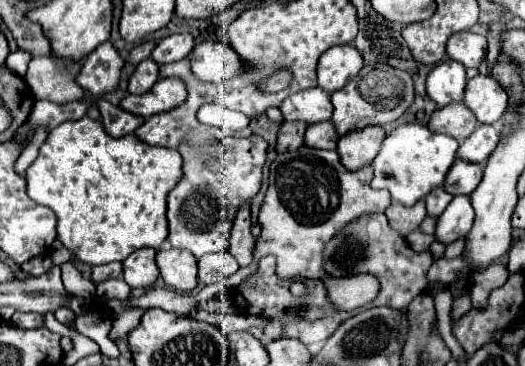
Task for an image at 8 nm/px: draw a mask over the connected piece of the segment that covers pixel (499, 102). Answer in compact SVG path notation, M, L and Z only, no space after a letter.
M476 75L466 85L464 103L476 115L478 123L486 123L486 125L496 123L508 107L506 101L508 101L506 91L490 75Z

